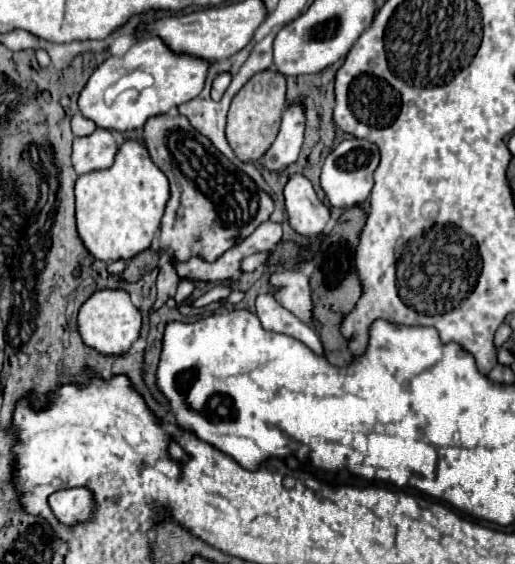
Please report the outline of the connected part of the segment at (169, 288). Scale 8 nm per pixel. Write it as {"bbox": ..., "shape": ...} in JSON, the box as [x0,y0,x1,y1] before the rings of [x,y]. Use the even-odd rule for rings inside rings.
{"bbox":[151,262,181,313],"shape":[[[166,262],[159,268],[156,279],[157,298],[151,313],[165,304],[165,300],[173,298],[177,292],[181,278],[170,262]]]}

